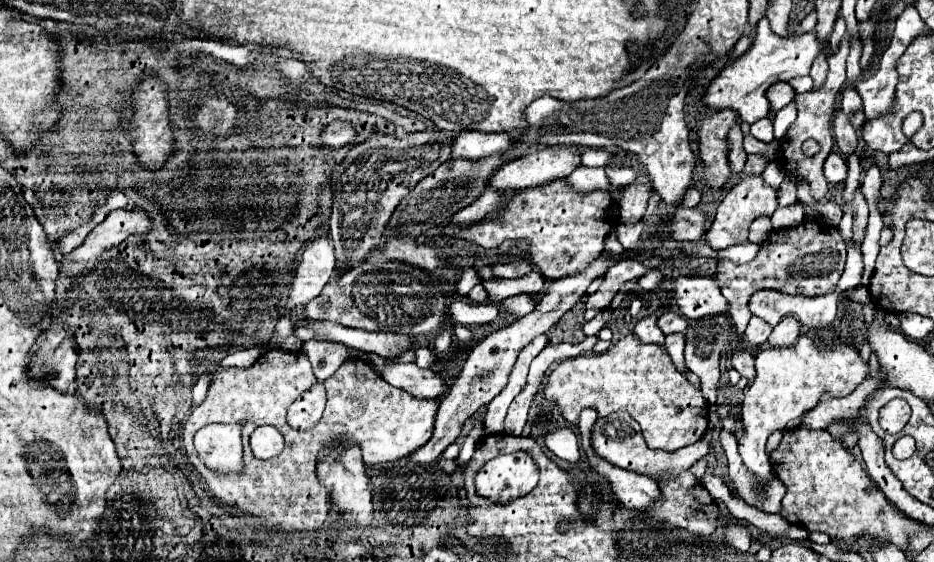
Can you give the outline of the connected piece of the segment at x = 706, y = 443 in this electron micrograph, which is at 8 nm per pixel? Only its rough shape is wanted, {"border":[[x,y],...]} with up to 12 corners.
{"border":[[617,412],[593,428],[595,452],[619,468],[679,474],[707,456],[697,440],[673,454],[649,450],[639,424]]}

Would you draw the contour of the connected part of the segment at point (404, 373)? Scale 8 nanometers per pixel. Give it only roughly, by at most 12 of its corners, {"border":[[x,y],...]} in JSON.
{"border":[[376,354],[361,358],[417,398],[439,398],[449,390],[433,370],[391,364]]}

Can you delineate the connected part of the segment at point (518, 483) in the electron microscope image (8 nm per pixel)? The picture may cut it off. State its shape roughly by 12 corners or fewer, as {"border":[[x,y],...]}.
{"border":[[525,452],[489,460],[475,490],[493,504],[529,494],[539,482]]}

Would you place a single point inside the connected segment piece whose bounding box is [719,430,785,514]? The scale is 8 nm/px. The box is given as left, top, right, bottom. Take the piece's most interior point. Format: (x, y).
(765, 495)

